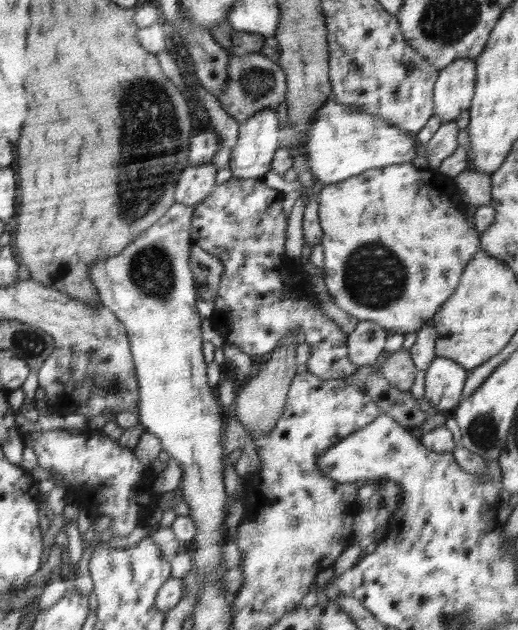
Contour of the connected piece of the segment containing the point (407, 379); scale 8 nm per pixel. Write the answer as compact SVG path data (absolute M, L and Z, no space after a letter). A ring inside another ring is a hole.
M402 348L389 354L380 367L381 374L390 384L401 391L410 390L417 374L417 368L407 350Z

